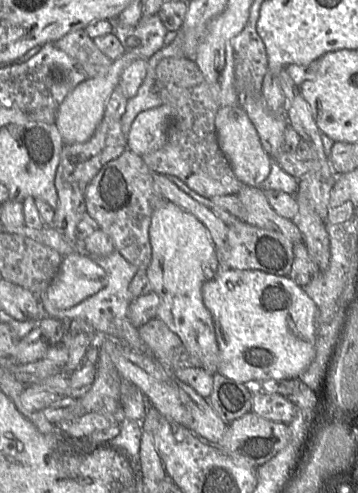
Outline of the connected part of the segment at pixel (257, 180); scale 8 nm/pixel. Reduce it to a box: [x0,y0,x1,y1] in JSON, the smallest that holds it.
[215,106,273,187]

